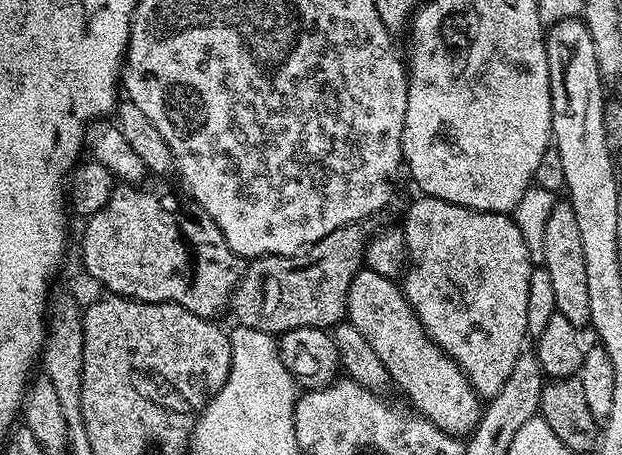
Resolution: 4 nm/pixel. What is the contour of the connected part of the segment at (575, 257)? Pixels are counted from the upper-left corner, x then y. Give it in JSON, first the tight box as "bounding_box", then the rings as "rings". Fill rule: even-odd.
{"bounding_box":[542,201,590,328],"rings":[[[557,201],[550,212],[550,220],[546,220],[546,237],[542,248],[542,265],[546,272],[550,272],[557,314],[566,316],[566,320],[570,320],[570,324],[578,328],[587,327],[590,323],[590,291],[586,285],[586,256],[582,252],[582,235],[578,229],[578,220],[568,201]]]}

